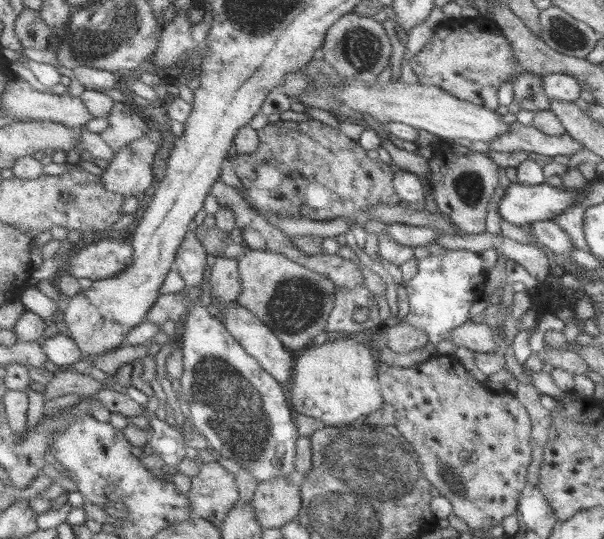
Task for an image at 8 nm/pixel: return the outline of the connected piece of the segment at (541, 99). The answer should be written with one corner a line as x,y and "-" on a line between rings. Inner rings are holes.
532,72
520,73
513,80
513,101
521,109
537,112
549,109
549,97
544,93
541,76

